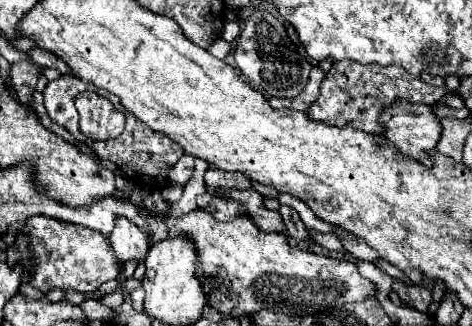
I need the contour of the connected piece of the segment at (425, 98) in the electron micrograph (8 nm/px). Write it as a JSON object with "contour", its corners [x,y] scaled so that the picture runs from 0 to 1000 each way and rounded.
{"contour":[[[714,187],[706,199],[706,212],[693,224],[689,248],[680,255],[680,291],[655,328],[650,353],[659,365],[684,371],[684,377],[718,377],[718,390],[744,383],[752,396],[769,396],[790,414],[807,414],[811,390],[799,377],[799,353],[833,304],[854,298],[871,316],[913,322],[951,285],[956,279],[947,267],[909,261],[909,255],[892,248],[888,236],[871,236],[854,206],[841,206],[841,199],[799,206],[799,199],[765,199],[765,193],[748,193],[748,187]]]}

